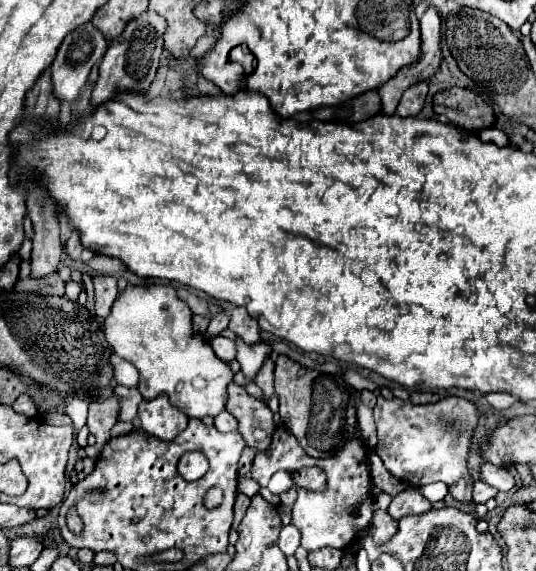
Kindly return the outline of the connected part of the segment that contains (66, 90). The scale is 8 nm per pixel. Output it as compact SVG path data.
M85 22L81 28L71 30L71 32L65 36L65 40L63 40L61 48L57 50L57 56L55 56L53 64L51 64L51 78L53 78L55 96L57 96L59 100L69 100L69 102L73 102L73 100L79 96L81 86L87 82L87 76L89 76L93 64L103 58L105 50L107 50L107 40L105 40L105 36L101 34L101 30L93 26L93 22Z

